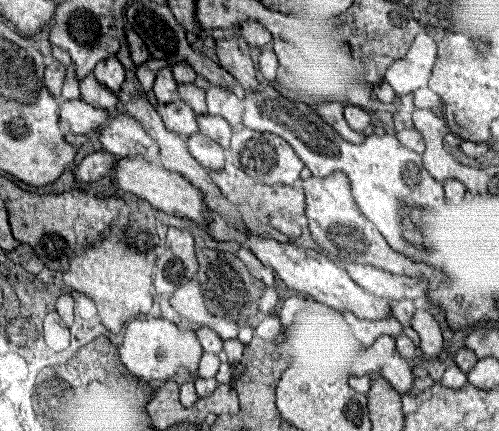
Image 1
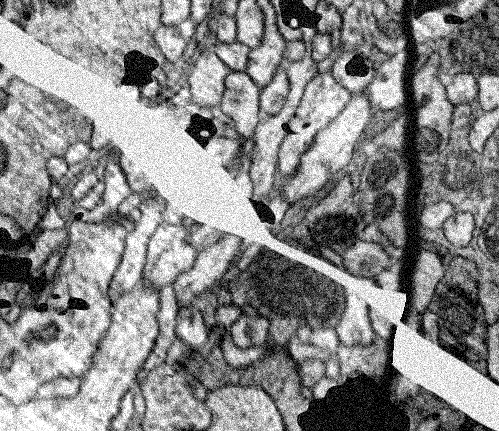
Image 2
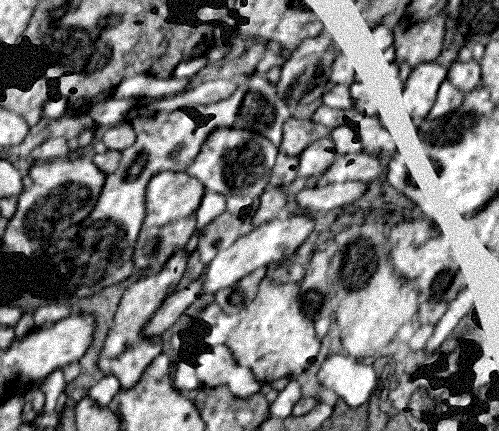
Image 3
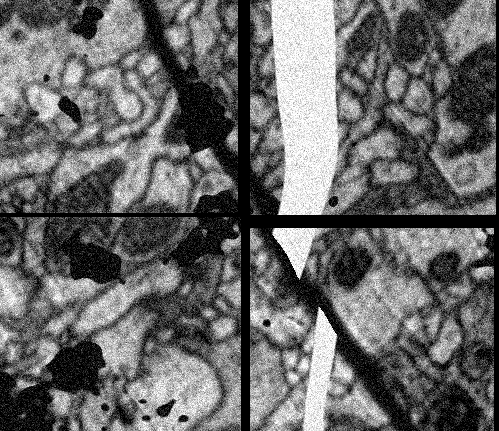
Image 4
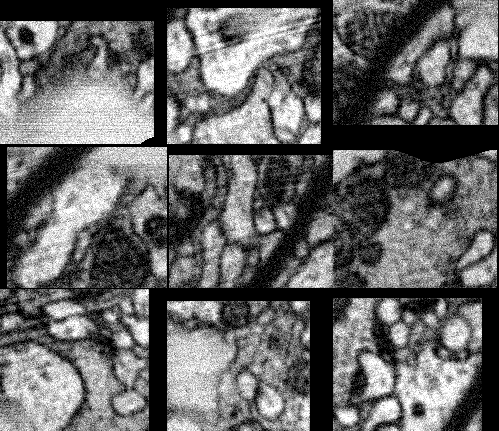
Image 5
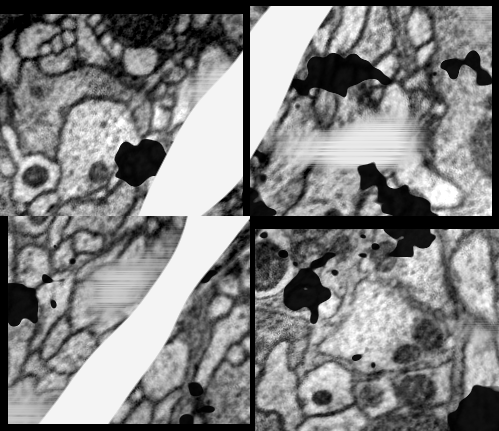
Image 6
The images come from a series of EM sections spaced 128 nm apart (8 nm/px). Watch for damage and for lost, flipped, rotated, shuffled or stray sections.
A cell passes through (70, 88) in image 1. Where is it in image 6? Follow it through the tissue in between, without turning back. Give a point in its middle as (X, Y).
(53, 236)

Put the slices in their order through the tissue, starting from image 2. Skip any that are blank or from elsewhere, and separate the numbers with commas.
2, 6, 5, 1, 4, 3

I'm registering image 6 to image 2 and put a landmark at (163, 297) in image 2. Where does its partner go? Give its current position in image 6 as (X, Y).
(285, 129)

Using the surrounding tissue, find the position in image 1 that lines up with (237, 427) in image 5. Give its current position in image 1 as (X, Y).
(97, 349)

